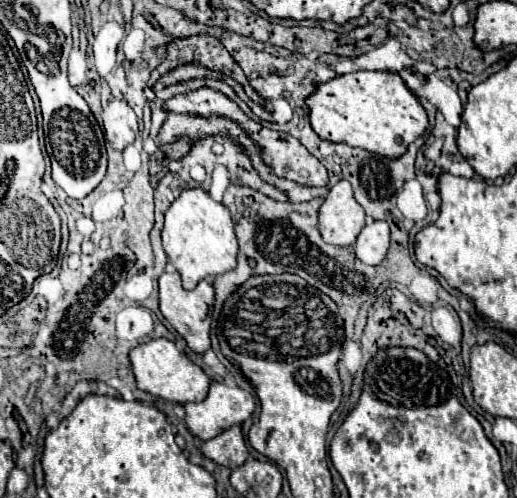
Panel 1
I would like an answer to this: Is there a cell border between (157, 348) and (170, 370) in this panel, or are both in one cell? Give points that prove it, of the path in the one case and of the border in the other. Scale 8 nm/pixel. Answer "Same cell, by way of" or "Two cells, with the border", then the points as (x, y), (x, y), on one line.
Same cell, by way of (157, 355)

